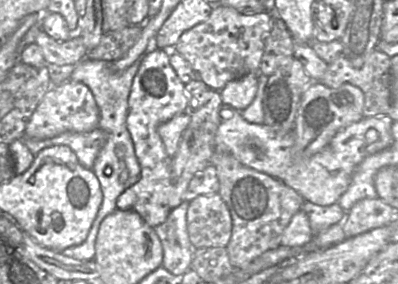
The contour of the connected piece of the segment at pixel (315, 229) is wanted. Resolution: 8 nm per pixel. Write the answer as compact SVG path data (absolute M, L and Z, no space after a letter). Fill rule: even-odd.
M305 201L302 210L308 215L312 239L303 246L302 252L319 250L346 239L343 226L345 213L339 203L320 206Z

